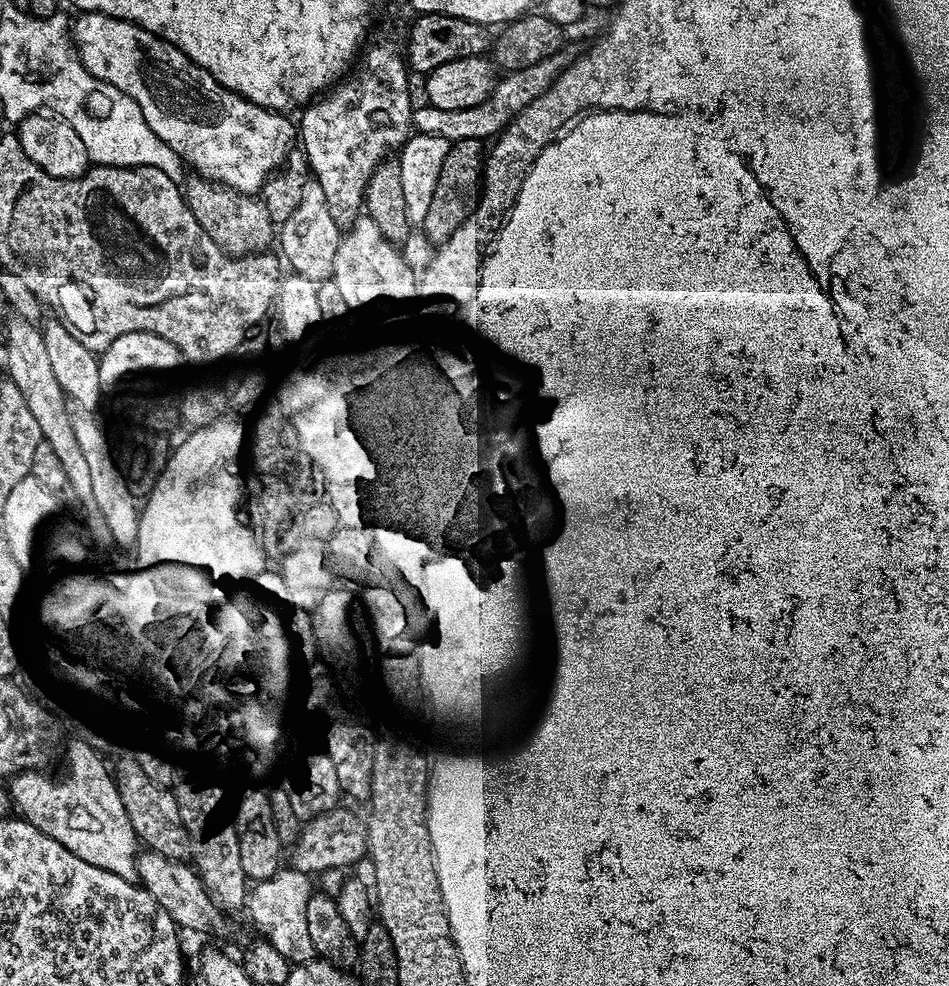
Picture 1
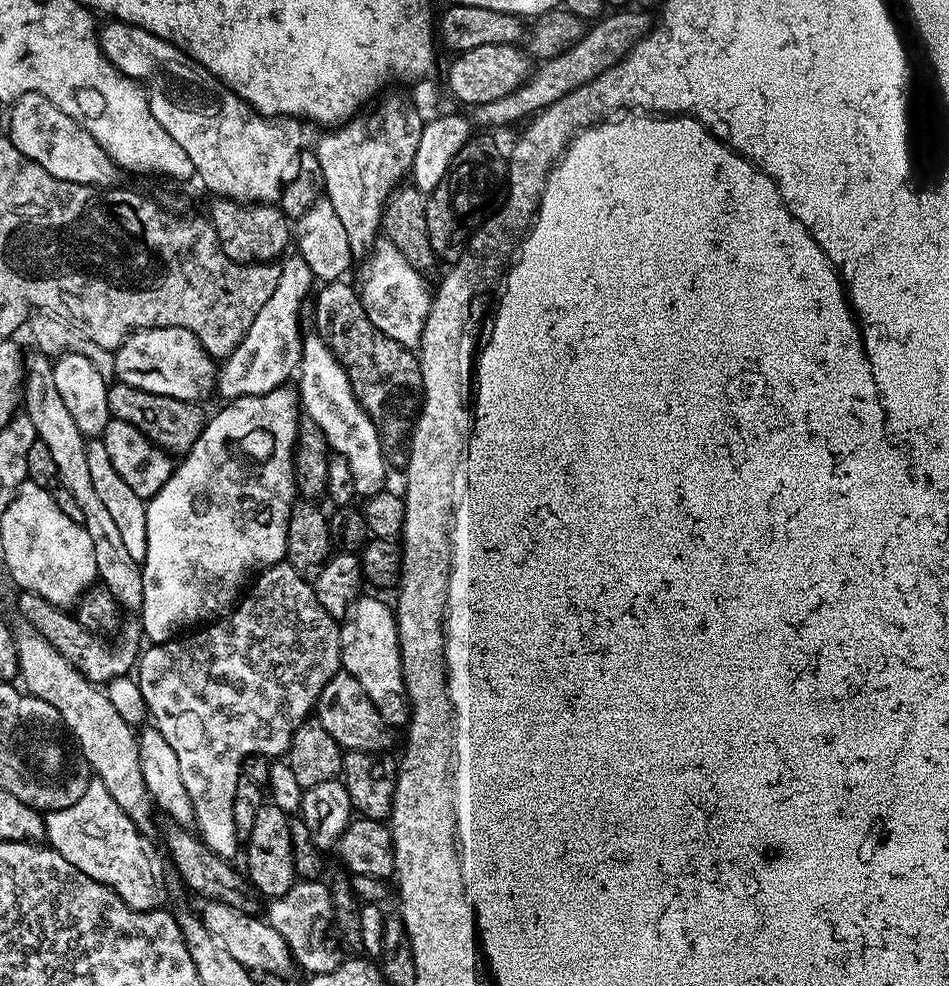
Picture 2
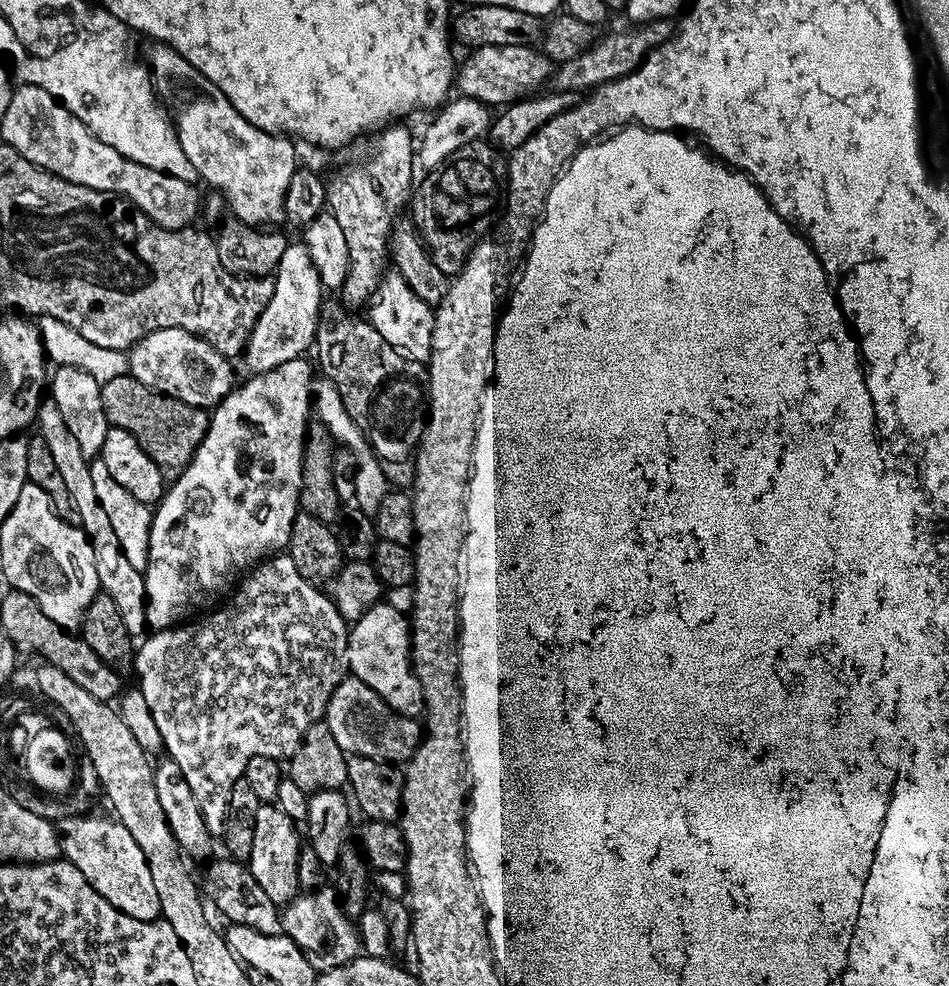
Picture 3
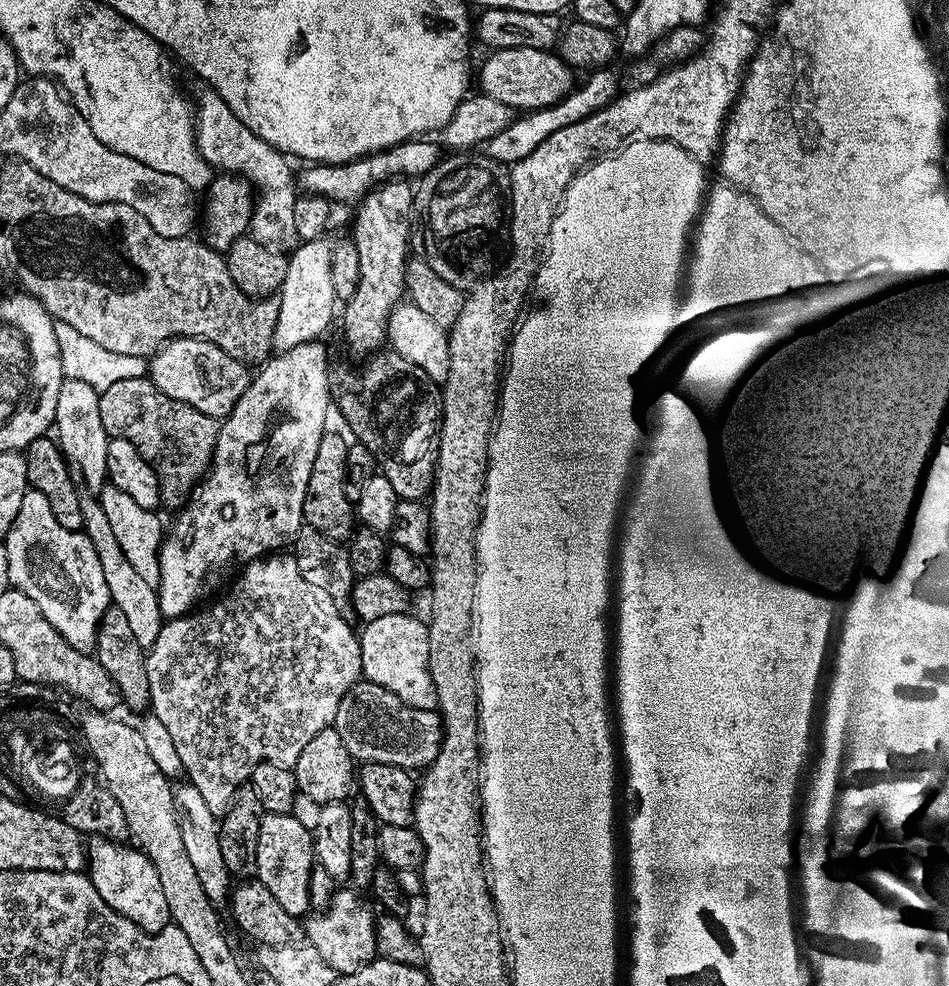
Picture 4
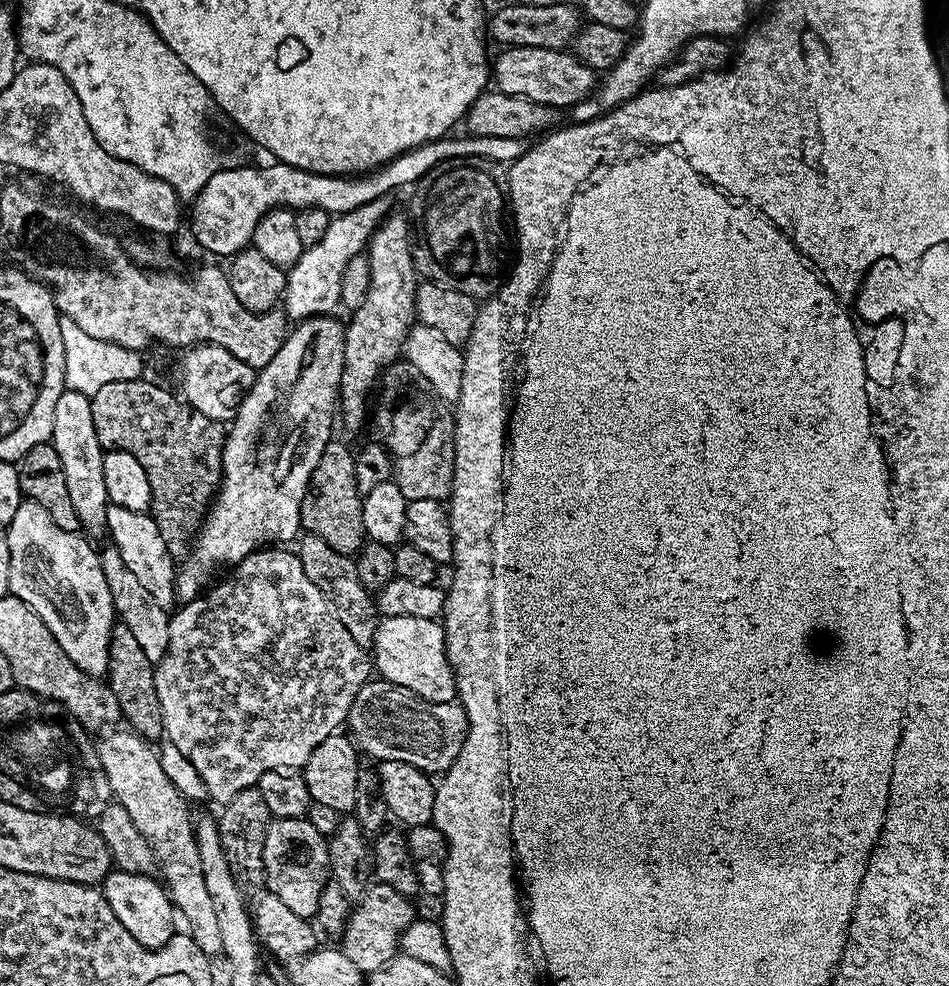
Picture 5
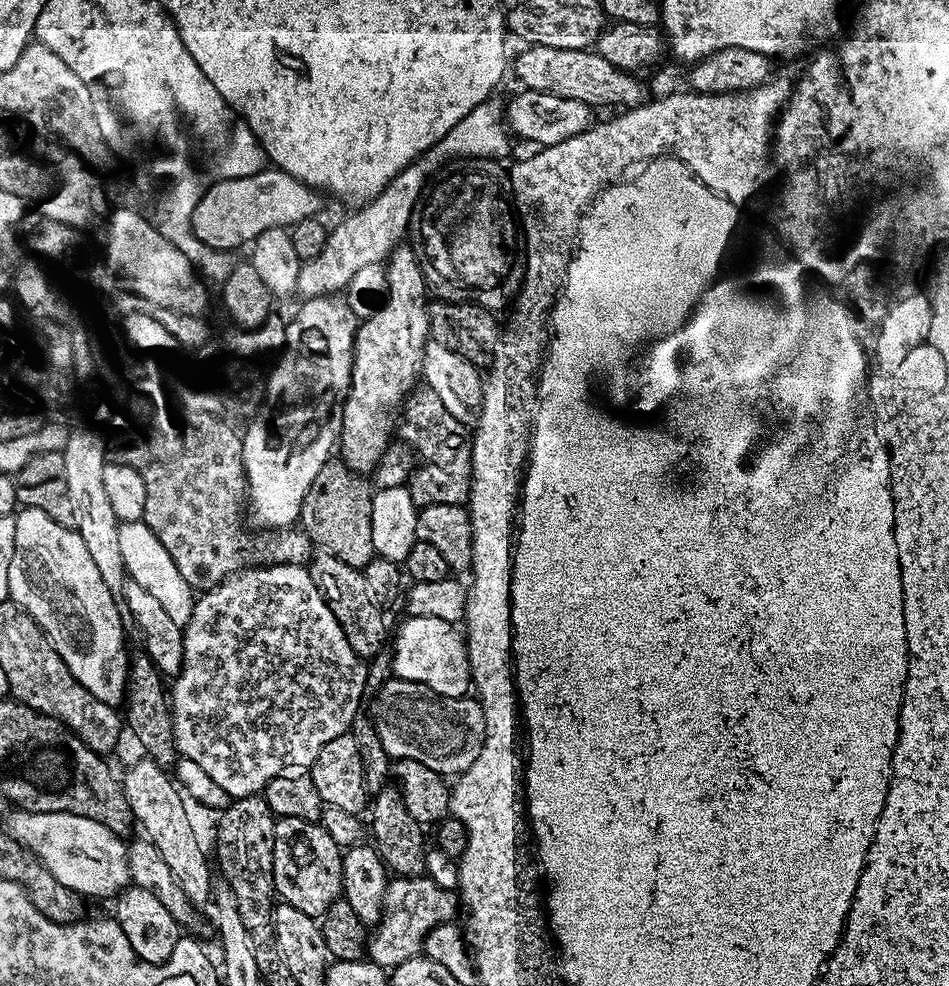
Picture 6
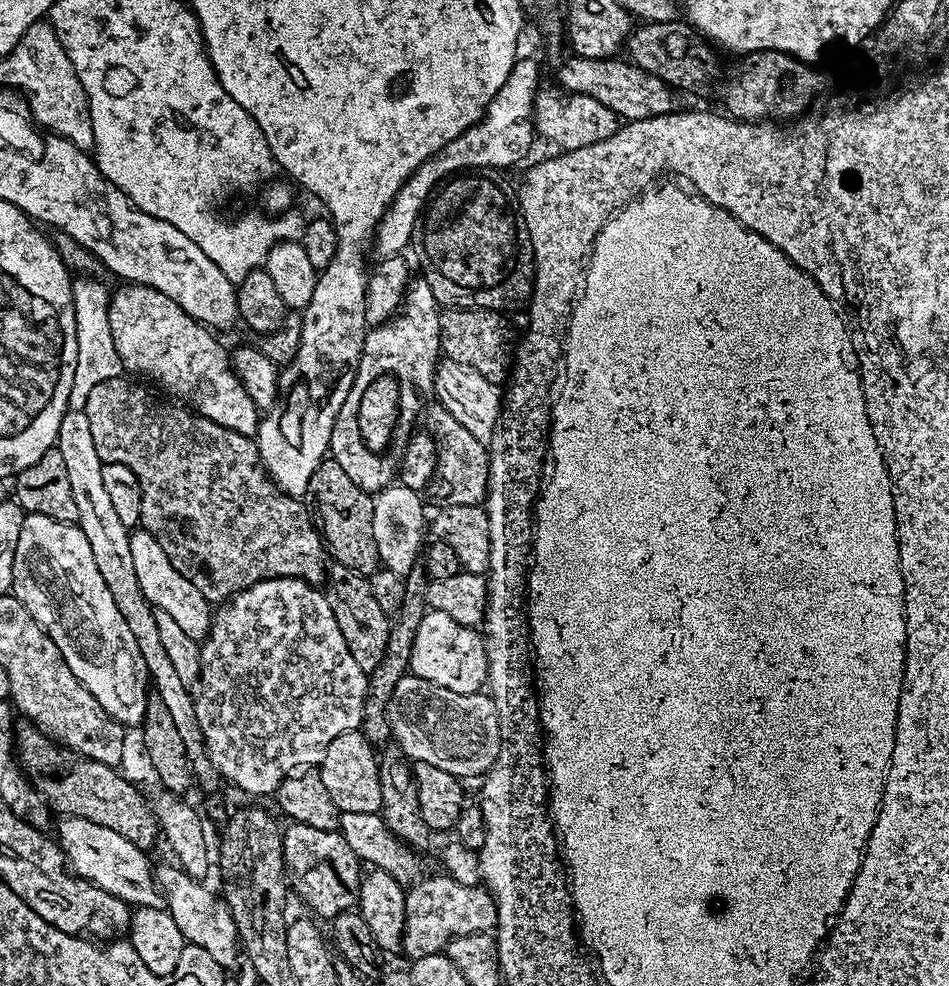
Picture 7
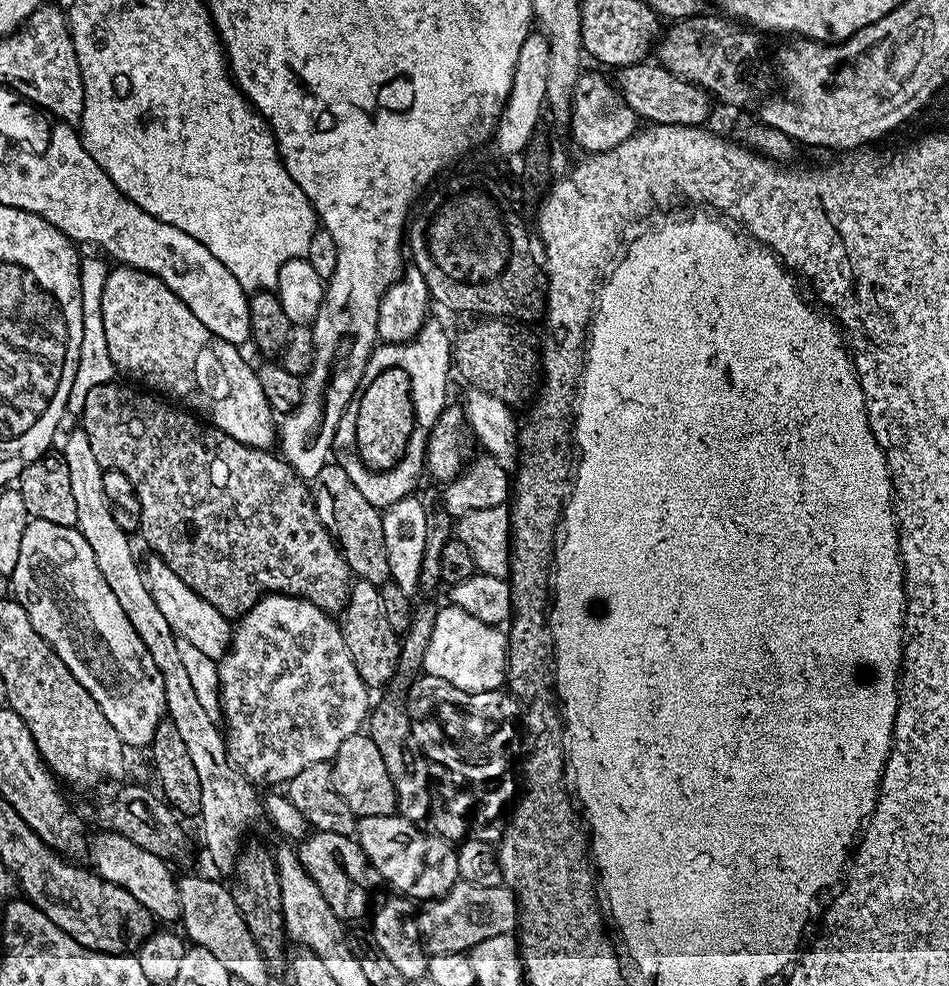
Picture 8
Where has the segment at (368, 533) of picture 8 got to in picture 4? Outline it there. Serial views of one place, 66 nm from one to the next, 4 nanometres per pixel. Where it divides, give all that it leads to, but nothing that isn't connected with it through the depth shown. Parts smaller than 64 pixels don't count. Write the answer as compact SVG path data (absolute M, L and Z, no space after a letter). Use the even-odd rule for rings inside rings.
M326 430L318 444L314 456L310 478L306 486L306 496L303 498L304 524L331 540L347 541L352 534L356 522L352 504L346 494L346 462L349 441L332 430Z

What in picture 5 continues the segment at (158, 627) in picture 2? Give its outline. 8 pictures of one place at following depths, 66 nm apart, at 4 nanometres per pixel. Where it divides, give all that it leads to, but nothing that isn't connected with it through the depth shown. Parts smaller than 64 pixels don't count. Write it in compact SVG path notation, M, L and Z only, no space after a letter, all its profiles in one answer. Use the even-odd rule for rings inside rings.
M331 315L310 316L307 320L301 320L289 331L284 345L278 350L278 354L274 354L274 358L270 358L270 362L264 368L259 369L257 378L253 386L241 401L236 410L235 419L231 421L230 427L227 429L224 438L224 451L220 454L220 467L222 475L220 478L220 487L207 509L206 515L194 536L194 543L191 545L190 553L192 557L183 565L182 563L176 570L176 598L177 601L187 602L201 595L202 590L209 587L212 575L215 574L216 568L220 568L223 564L227 566L238 565L244 558L252 552L263 549L265 546L284 546L287 540L295 541L298 533L301 531L299 518L299 507L302 506L303 495L306 494L308 483L311 480L311 474L318 460L322 456L324 448L328 441L333 439L332 432L332 415L338 412L338 397L340 394L340 379L342 378L342 370L344 369L344 330L345 325L339 324L338 321L332 320Z

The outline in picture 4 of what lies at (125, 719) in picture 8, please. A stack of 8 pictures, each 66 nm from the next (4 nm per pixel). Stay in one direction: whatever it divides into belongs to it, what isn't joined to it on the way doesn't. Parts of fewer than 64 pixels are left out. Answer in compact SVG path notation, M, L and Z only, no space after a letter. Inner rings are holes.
M29 490L22 498L22 506L18 506L18 518L10 526L8 536L2 542L2 551L8 563L8 582L13 589L26 594L38 606L38 610L50 622L62 638L75 650L91 653L96 646L96 635L102 614L112 604L110 590L106 586L106 578L102 575L102 565L98 562L98 554L85 532L66 530L66 526L58 526L54 514L50 511L50 502L42 494Z

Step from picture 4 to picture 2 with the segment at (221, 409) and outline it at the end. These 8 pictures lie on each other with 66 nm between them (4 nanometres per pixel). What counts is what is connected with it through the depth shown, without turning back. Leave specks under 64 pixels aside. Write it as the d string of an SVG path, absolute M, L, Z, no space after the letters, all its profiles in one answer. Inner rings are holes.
M184 327L137 329L125 336L113 355L115 379L134 389L195 404L215 391L217 363Z

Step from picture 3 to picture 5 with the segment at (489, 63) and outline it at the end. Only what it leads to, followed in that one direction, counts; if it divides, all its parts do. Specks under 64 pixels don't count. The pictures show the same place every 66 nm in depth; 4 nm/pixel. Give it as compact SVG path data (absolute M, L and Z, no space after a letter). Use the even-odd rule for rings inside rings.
M505 47L501 52L504 53L494 60L494 84L508 96L521 96L536 103L548 104L555 110L568 110L573 104L587 100L597 87L597 73L587 68L571 51Z

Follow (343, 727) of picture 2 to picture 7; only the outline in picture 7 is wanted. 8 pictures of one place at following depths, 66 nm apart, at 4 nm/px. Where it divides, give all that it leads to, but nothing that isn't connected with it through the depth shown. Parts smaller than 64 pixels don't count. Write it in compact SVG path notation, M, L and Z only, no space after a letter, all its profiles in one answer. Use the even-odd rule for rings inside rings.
M411 674L404 675L396 684L390 702L387 704L386 721L389 724L391 739L407 759L419 764L437 766L440 770L457 778L485 775L491 771L500 759L503 749L502 730L500 728L499 705L484 692L474 695L456 694L445 687L432 684L428 679Z

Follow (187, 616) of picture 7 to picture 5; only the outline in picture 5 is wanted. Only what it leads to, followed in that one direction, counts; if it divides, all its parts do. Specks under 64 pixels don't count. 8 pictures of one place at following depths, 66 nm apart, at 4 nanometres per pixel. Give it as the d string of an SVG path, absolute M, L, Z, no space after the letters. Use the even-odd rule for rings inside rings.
M109 503L107 535L112 535L111 543L122 554L122 562L126 562L126 570L130 570L150 590L150 595L158 606L171 609L177 603L176 598L176 570L172 564L173 553L169 552L166 542L162 542L162 534L148 512L135 512L124 508L120 504Z

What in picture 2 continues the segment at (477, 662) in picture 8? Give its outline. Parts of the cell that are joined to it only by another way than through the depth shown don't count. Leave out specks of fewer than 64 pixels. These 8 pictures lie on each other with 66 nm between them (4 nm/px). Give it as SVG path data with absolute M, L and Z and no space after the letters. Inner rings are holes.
M360 594L348 608L340 627L340 667L357 680L358 685L377 708L382 719L403 725L409 714L400 665L399 635L393 609L372 596Z

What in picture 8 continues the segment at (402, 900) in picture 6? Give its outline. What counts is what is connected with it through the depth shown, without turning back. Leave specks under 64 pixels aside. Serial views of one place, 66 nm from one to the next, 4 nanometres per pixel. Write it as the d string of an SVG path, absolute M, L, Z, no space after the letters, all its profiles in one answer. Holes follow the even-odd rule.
M459 880L443 897L429 900L421 908L416 921L429 955L467 953L484 940L515 933L518 928L516 894L505 885L484 887Z

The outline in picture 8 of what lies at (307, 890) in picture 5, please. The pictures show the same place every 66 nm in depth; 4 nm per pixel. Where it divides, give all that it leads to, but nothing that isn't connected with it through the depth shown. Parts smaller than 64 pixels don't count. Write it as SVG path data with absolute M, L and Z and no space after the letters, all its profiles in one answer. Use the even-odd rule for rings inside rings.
M313 831L299 841L298 855L301 866L316 883L318 890L322 890L322 898L326 900L330 910L334 910L338 919L351 922L359 916L369 915L368 887L378 875L352 836Z

